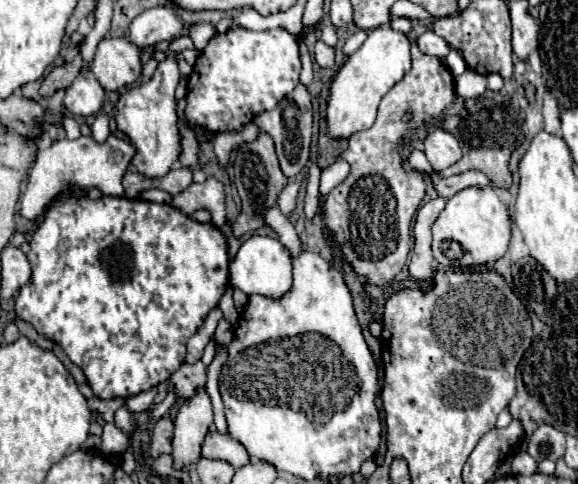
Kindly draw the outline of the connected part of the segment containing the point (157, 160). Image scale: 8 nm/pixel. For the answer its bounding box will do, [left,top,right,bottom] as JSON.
[115,52,181,178]

